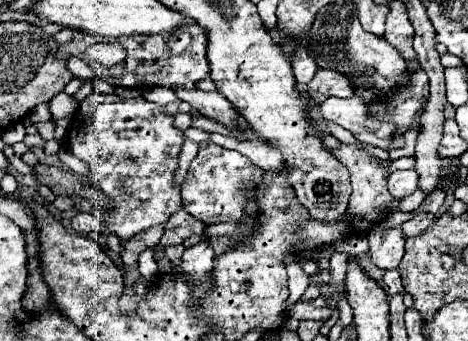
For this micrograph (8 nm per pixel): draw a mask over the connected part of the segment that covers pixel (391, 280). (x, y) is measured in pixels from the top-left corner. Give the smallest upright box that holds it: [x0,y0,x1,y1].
[383,270,401,296]

